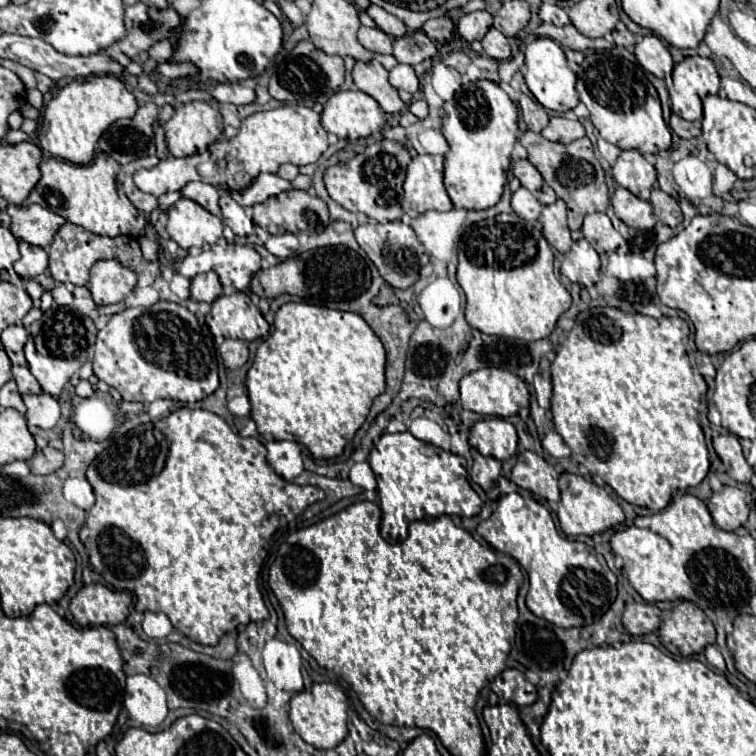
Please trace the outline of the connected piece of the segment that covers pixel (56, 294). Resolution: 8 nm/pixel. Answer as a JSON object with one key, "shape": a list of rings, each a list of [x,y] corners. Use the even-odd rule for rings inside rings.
{"shape":[[[57,284],[53,290],[51,290],[51,296],[53,300],[59,304],[59,306],[67,306],[73,302],[73,294],[71,290],[65,286],[65,284]]]}

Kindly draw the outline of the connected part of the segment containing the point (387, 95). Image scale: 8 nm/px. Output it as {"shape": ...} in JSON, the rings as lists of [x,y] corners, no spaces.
{"shape":[[[377,60],[357,62],[351,76],[355,86],[361,92],[373,96],[387,114],[399,114],[403,110],[403,102],[397,96],[397,90],[387,80],[387,70]]]}

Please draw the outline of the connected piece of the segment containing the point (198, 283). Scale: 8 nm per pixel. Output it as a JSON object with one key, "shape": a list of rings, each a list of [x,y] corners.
{"shape":[[[215,272],[197,274],[191,282],[191,298],[197,302],[213,304],[221,294],[223,294],[223,286]]]}

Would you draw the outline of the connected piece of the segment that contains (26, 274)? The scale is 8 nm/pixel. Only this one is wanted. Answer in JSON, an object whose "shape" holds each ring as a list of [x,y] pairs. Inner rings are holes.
{"shape":[[[19,242],[21,258],[15,262],[15,272],[21,278],[35,278],[47,270],[49,258],[41,246],[33,246],[29,242]]]}

